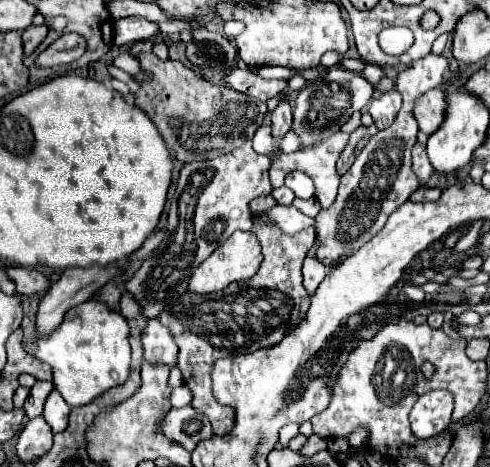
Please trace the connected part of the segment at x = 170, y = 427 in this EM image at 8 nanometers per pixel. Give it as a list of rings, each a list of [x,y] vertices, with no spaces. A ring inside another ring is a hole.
[[[192,405],[172,409],[162,421],[162,431],[166,431],[170,439],[178,439],[180,443],[198,443],[214,435],[208,417],[196,411]]]

